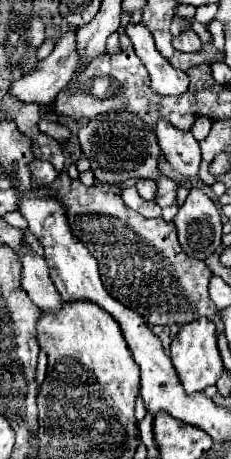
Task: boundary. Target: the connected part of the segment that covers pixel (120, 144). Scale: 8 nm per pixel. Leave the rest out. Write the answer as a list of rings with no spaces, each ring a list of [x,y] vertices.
[[[128,112],[98,116],[98,118],[90,120],[84,128],[80,128],[78,140],[80,140],[80,146],[82,146],[86,160],[90,160],[92,172],[94,172],[98,182],[126,184],[130,180],[136,182],[136,180],[152,178],[158,184],[156,204],[162,208],[176,204],[178,184],[170,178],[160,176],[160,172],[158,172],[160,146],[158,146],[156,134],[152,128],[146,128],[146,124],[142,124],[142,120],[138,120],[136,116],[130,116]]]

